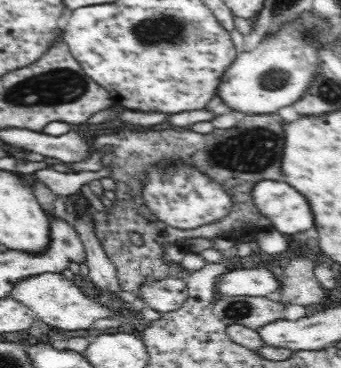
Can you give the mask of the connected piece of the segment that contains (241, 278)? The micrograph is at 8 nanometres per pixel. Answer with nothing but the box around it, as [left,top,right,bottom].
[216,269,279,297]

